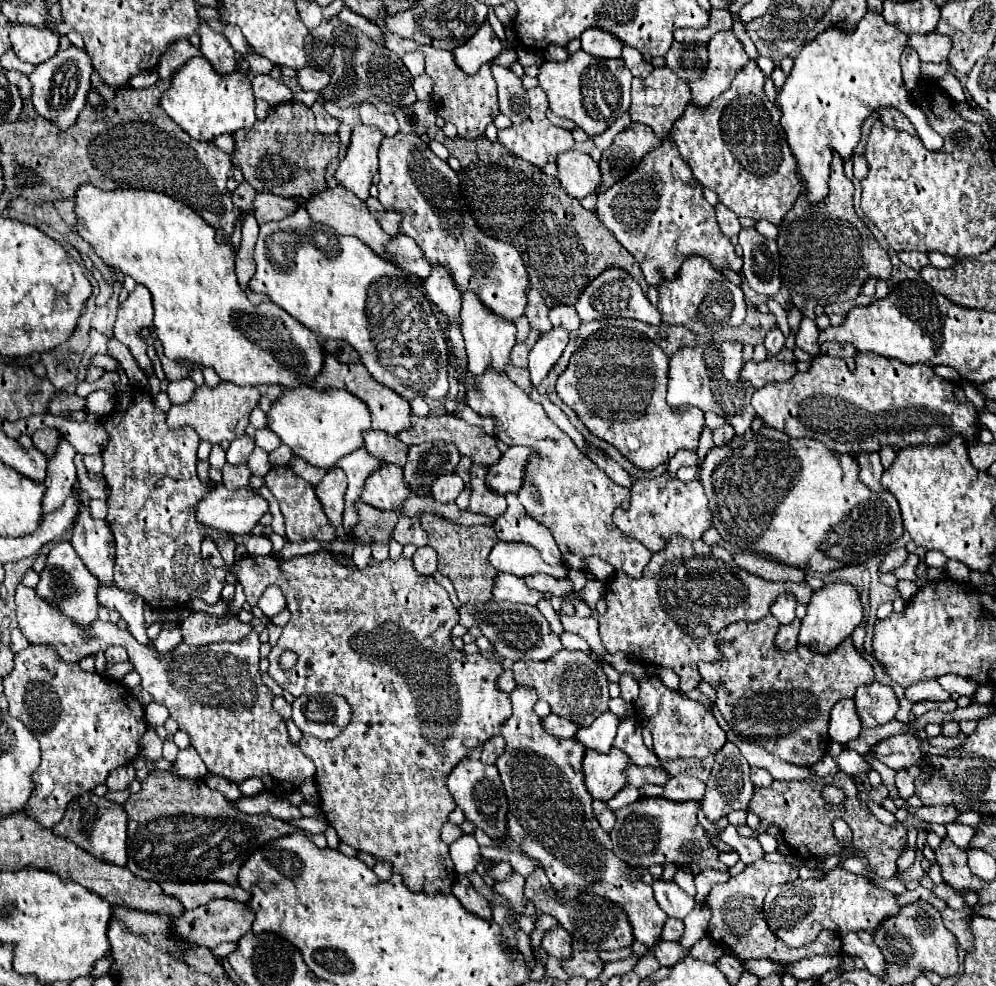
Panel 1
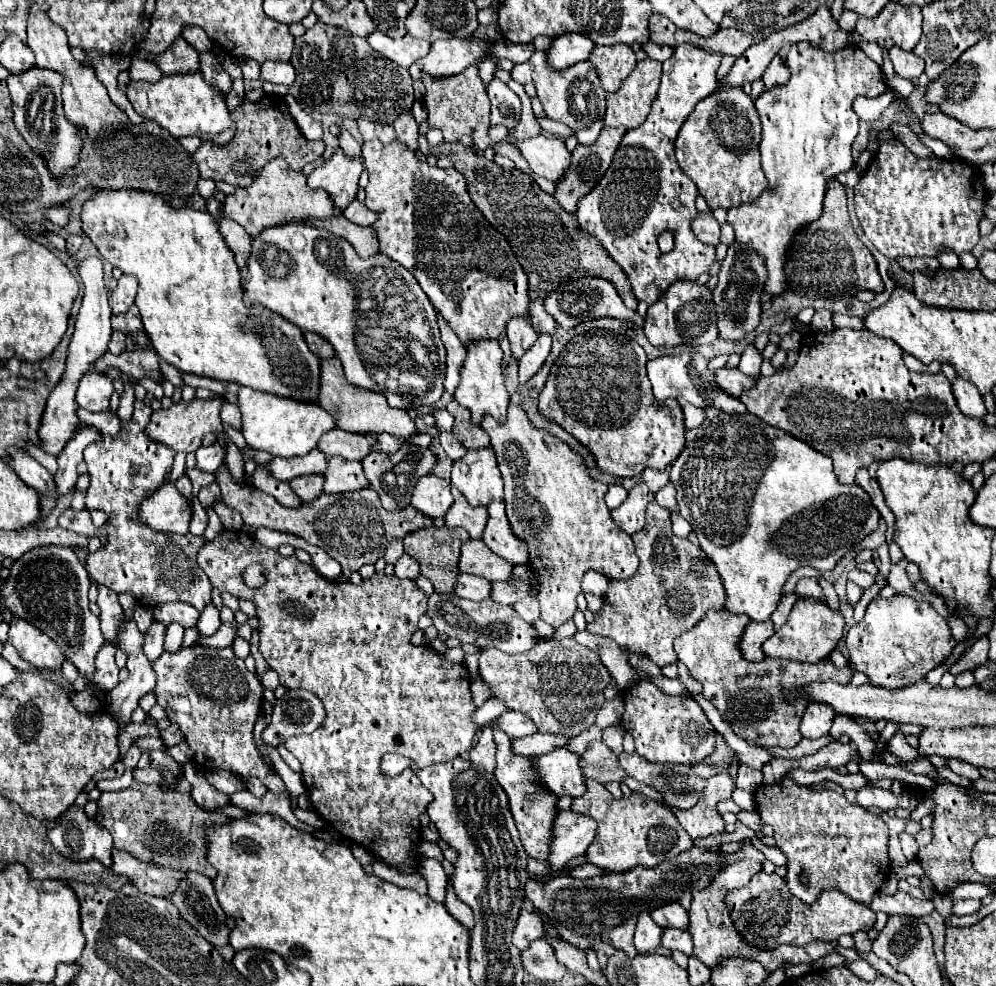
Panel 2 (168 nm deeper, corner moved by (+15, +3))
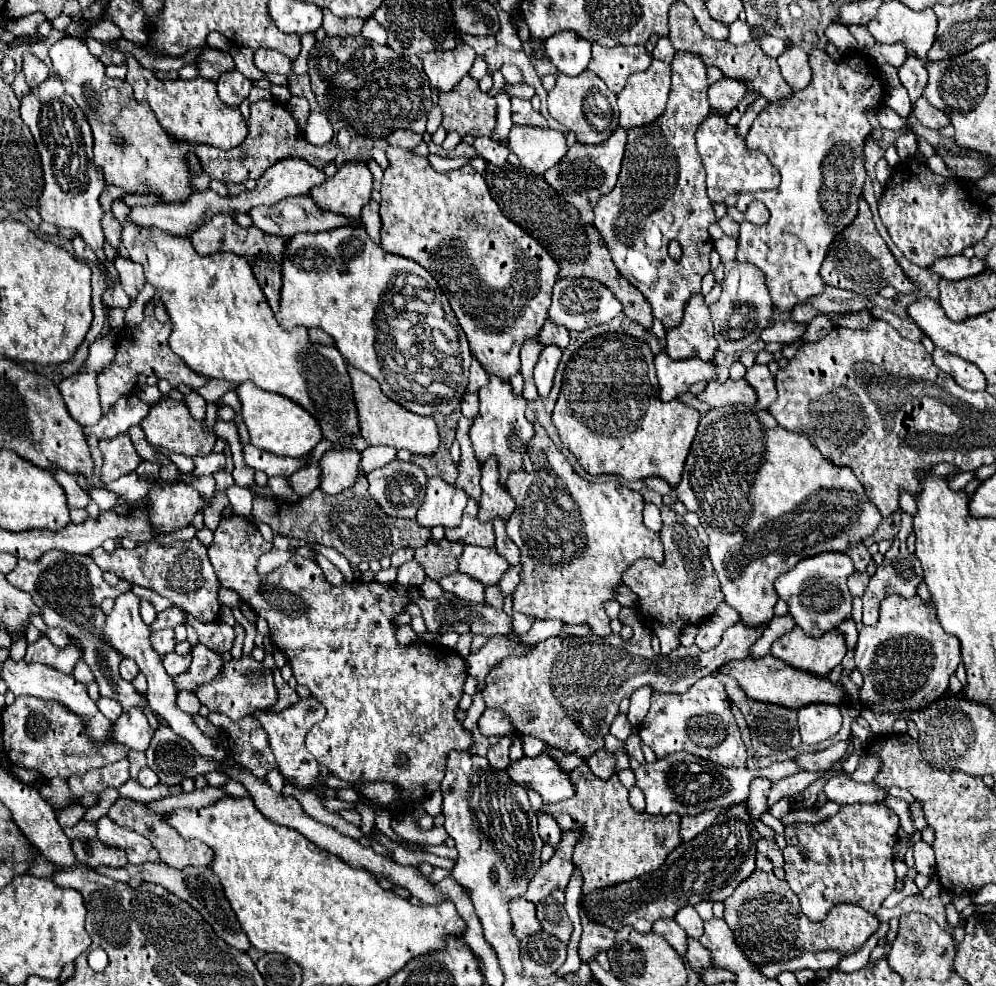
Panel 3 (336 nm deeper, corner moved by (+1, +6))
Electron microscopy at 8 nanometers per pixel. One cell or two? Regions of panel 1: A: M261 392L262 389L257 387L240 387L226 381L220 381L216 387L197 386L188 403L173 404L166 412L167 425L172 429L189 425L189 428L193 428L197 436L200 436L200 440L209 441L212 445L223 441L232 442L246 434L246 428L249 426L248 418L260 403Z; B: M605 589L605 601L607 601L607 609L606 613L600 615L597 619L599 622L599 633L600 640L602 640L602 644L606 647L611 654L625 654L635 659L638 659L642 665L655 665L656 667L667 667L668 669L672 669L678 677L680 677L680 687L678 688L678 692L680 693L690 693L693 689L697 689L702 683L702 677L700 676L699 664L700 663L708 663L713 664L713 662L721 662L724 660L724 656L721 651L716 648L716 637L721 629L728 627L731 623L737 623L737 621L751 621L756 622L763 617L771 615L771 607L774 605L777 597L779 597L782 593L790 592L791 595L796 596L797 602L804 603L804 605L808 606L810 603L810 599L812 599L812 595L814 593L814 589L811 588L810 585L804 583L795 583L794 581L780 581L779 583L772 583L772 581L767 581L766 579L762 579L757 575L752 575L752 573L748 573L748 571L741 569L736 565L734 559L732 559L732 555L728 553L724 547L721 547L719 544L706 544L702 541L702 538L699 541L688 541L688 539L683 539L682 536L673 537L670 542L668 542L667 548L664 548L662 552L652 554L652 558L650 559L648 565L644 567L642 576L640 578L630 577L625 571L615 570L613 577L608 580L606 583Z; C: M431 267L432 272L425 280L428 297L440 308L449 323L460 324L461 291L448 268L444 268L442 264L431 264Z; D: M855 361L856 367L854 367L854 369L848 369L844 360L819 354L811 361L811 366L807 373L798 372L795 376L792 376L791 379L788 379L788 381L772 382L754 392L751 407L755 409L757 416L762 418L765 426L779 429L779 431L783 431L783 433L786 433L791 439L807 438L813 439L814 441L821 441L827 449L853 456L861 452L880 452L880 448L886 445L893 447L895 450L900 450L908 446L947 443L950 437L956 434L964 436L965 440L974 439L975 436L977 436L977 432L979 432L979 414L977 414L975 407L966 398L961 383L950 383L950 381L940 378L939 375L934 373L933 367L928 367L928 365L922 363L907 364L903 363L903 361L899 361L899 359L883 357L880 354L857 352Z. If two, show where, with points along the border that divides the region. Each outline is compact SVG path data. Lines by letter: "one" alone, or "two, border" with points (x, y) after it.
A: one
B: one
C: one
D: one

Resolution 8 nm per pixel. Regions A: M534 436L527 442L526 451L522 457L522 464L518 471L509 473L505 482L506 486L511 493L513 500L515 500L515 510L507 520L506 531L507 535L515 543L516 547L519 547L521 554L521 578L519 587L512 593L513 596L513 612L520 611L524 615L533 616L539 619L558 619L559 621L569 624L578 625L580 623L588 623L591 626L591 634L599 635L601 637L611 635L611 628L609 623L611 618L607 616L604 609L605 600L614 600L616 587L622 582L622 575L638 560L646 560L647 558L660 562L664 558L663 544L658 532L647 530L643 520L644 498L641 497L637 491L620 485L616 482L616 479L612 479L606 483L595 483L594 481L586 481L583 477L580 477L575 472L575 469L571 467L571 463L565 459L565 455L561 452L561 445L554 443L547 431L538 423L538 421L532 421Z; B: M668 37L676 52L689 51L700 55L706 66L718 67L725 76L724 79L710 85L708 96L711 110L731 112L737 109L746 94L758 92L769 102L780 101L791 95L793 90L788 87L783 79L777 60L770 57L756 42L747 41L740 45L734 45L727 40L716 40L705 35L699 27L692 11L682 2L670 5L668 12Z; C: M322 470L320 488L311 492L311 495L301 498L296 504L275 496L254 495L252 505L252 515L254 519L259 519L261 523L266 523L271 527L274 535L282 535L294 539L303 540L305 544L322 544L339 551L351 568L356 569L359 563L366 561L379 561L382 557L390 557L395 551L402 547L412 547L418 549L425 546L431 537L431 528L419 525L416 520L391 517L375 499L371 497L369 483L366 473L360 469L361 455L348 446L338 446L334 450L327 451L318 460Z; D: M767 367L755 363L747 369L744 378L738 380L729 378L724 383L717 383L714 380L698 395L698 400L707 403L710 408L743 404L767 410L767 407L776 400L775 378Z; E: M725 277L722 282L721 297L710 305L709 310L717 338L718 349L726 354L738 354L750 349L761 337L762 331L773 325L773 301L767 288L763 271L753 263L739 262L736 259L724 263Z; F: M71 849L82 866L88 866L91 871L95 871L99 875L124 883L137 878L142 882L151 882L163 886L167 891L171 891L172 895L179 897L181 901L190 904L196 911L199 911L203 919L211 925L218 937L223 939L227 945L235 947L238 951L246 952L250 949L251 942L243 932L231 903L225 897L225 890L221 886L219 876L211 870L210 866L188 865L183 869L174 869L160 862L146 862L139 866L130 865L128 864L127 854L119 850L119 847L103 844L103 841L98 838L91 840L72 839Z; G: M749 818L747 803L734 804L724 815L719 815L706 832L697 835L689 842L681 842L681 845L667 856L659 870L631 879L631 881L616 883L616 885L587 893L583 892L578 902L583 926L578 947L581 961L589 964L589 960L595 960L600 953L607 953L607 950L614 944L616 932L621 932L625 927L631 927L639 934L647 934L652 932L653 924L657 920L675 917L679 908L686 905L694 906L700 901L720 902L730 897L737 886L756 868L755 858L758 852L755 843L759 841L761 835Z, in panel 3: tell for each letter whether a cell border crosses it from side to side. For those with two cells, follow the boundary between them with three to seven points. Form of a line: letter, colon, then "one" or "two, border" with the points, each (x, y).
A: one
B: two, border (725, 77), (741, 79), (748, 86), (747, 90), (749, 92)
C: two, border (365, 477), (361, 476), (351, 486), (336, 494), (327, 494), (319, 488)
D: two, border (743, 378), (756, 392), (756, 405)
E: one
F: two, border (127, 864), (122, 866), (101, 864), (91, 868)
G: two, border (580, 912), (593, 922), (602, 924), (615, 932)

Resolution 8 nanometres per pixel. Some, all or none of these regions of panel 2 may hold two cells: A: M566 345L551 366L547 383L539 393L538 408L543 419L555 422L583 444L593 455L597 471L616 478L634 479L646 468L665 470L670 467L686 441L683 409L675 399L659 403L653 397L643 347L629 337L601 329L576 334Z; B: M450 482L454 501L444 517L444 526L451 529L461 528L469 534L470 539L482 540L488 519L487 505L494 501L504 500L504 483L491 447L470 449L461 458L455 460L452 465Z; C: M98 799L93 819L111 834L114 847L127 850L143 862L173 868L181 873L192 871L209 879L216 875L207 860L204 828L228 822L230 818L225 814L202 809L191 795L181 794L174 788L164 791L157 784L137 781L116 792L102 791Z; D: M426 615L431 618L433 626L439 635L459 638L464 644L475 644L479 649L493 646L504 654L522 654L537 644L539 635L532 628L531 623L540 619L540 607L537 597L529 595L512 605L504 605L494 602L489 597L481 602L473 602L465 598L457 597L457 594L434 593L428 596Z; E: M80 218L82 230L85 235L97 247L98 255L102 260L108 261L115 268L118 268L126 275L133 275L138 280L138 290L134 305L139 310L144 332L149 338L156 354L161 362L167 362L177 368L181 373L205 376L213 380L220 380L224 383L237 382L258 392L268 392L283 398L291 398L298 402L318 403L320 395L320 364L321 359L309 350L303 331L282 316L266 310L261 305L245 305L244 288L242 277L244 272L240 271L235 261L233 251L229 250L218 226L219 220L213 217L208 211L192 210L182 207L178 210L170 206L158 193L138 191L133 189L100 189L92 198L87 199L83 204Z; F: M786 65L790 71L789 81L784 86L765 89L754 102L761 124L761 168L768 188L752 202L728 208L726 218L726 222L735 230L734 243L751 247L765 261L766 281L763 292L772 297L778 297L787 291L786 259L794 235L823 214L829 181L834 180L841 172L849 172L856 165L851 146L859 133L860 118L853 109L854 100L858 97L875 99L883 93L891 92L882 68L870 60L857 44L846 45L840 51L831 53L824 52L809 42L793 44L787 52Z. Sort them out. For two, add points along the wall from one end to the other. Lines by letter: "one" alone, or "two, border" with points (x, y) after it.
A: one
B: two, border (452, 486), (471, 505), (484, 505), (486, 507)
C: one
D: two, border (512, 605), (512, 608), (530, 623)
E: one
F: one

